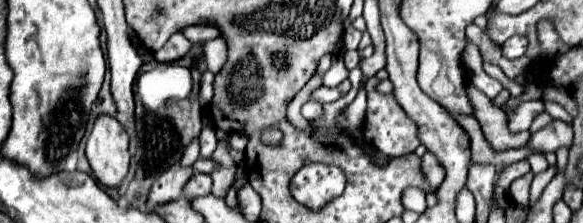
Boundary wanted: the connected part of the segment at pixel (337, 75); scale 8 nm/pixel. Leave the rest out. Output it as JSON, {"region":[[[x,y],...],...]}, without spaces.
{"region":[[[339,42],[339,48],[337,48],[337,52],[335,52],[335,56],[333,56],[333,66],[331,66],[329,72],[323,76],[323,86],[333,88],[333,86],[341,84],[341,82],[349,76],[349,70],[347,70],[345,64],[343,64],[343,52],[345,52],[345,48],[343,48],[343,44]]]}

